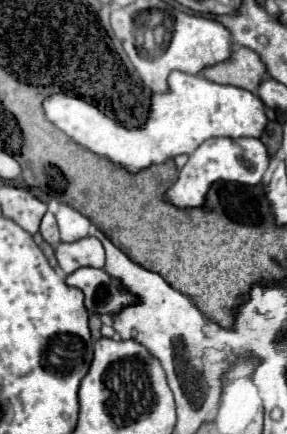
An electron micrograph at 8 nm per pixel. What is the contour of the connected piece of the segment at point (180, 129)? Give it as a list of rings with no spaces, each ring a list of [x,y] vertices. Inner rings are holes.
[[[172,72],[168,84],[168,94],[152,96],[150,118],[146,126],[134,130],[116,124],[114,120],[104,116],[94,104],[66,94],[48,96],[44,100],[44,110],[46,118],[62,132],[66,132],[74,142],[110,158],[112,162],[122,164],[132,172],[138,172],[152,164],[160,164],[178,154],[192,154],[204,140],[214,136],[260,138],[268,124],[262,100],[248,90],[214,84],[206,78],[190,76],[184,72]]]

